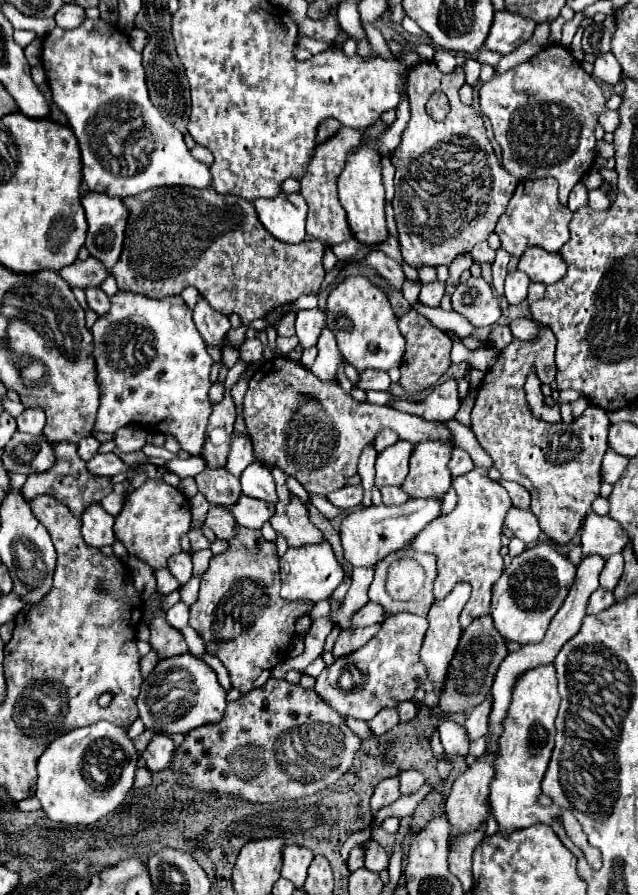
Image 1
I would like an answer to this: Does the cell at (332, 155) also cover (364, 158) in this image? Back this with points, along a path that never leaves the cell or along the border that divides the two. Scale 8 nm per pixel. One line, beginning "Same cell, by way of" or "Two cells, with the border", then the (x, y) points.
Two cells, with the border (353, 237), (348, 226), (346, 211), (338, 196), (337, 181), (338, 176), (340, 176), (345, 168), (349, 155), (365, 145)

